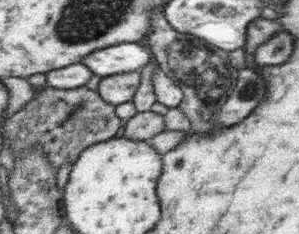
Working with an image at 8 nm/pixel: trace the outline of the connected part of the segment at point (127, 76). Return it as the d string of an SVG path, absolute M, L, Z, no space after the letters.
M142 69L103 78L98 92L103 100L117 107L133 101L141 83Z

